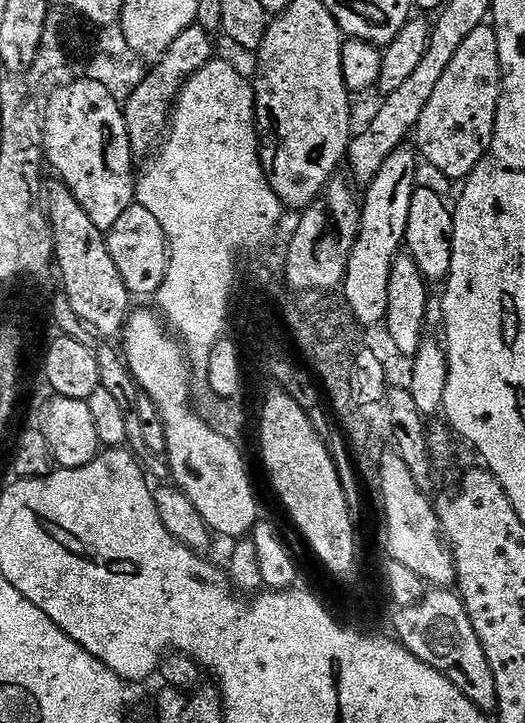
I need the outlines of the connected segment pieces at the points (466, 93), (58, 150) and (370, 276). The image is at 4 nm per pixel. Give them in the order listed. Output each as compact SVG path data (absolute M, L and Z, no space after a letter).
M485 22L466 37L462 46L458 46L458 54L450 58L446 74L442 74L434 95L430 97L430 102L426 102L426 110L422 110L422 118L418 118L416 123L414 144L419 155L442 170L446 178L453 182L467 180L478 162L482 162L482 158L488 154L501 83L496 30L491 23Z
M87 78L76 80L65 88L57 87L44 107L44 148L47 163L53 164L60 174L59 179L67 184L76 201L90 214L94 226L107 234L118 218L126 214L136 199L138 168L132 165L134 153L130 146L130 134L126 130L126 118L121 101L111 96L102 83Z
M401 146L390 154L390 158L386 158L386 162L382 162L382 170L378 170L378 174L372 179L371 184L367 185L365 192L368 193L363 193L360 233L354 242L342 283L342 291L344 290L342 299L361 325L378 324L380 326L385 323L391 267L394 266L397 256L401 255L402 249L405 247L404 235L406 234L406 222L410 222L410 202L417 190L417 165L417 149L412 146Z

